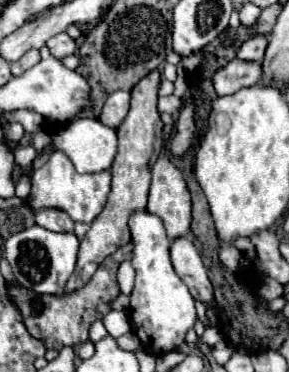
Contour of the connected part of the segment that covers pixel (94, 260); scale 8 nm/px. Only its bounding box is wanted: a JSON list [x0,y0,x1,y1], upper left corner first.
[65,71,159,293]

